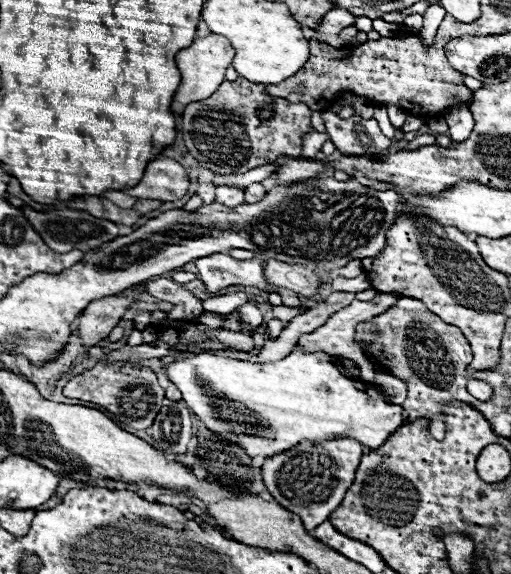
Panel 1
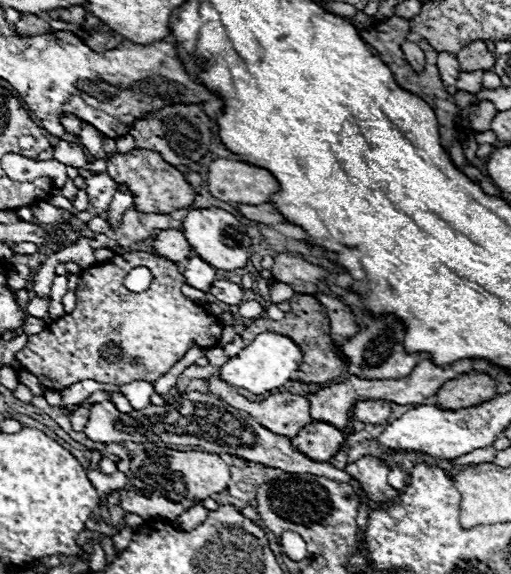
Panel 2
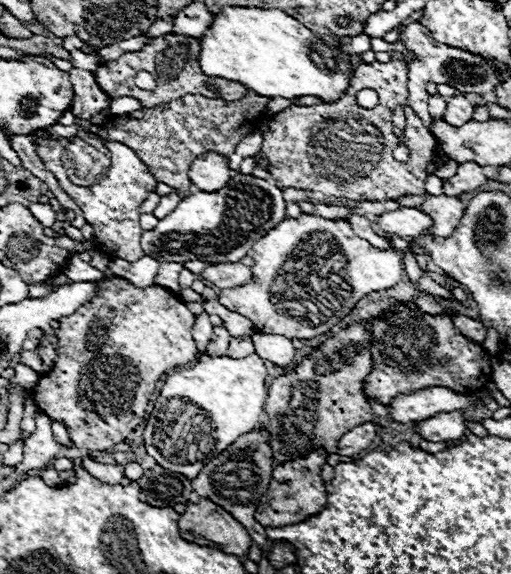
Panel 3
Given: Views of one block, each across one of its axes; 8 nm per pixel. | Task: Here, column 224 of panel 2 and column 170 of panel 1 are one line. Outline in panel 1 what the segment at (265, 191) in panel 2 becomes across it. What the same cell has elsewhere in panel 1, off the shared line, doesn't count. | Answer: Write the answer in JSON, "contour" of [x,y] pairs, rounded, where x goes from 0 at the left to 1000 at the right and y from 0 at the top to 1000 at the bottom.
{"contour":[[[317,272],[290,286],[282,310],[262,328],[247,328],[243,334],[262,345],[341,352],[368,334],[368,324],[372,314],[360,289],[337,275]]]}

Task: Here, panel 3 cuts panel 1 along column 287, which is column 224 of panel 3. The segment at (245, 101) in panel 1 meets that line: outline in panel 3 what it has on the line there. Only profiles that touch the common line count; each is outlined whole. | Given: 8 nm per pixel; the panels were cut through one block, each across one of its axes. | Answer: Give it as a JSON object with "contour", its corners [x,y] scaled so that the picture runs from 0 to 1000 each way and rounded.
{"contour":[[[485,157],[474,174],[458,178],[372,164],[309,188],[278,188],[258,199],[215,202],[196,220],[192,237],[204,244],[247,251],[270,268],[294,303],[305,307],[305,317],[321,317],[344,328],[356,341],[368,341],[372,286],[399,265],[423,265],[446,275],[458,265],[462,251],[505,223],[505,213],[521,199],[521,181],[528,174],[532,171],[524,167],[505,167],[497,157]]]}

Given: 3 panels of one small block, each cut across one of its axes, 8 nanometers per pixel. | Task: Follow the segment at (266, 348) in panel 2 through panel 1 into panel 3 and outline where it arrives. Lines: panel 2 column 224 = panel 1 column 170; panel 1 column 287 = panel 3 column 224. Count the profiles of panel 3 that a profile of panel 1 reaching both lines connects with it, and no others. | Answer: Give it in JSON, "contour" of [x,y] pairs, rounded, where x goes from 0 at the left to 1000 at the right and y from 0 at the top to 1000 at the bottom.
{"contour":[[[489,617],[481,624],[411,624],[395,620],[384,627],[376,641],[341,648],[325,659],[317,683],[305,704],[325,704],[333,690],[356,690],[356,697],[372,697],[372,704],[387,704],[395,718],[411,718],[411,732],[419,732],[419,787],[411,794],[427,794],[442,784],[466,760],[493,753],[509,742],[513,707],[521,700],[521,638],[505,617]]]}

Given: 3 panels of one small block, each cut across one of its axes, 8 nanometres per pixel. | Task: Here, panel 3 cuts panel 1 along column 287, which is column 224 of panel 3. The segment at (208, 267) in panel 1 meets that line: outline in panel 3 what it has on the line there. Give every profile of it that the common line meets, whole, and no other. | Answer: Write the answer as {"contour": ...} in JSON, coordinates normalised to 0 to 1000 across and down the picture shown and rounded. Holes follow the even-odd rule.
{"contour":[[[591,373],[587,380],[560,380],[560,383],[552,383],[552,390],[544,390],[540,397],[532,397],[521,411],[513,411],[513,418],[505,418],[505,422],[497,425],[497,432],[493,432],[493,439],[489,439],[489,446],[497,449],[493,488],[489,488],[485,495],[477,495],[477,498],[434,505],[434,512],[431,512],[431,530],[438,530],[442,537],[450,537],[450,540],[458,540],[458,544],[481,551],[485,557],[493,557],[493,564],[497,564],[497,571],[501,571],[505,578],[517,578],[517,582],[552,582],[552,585],[560,585],[560,589],[587,589],[587,592],[595,592],[595,589],[614,589],[614,585],[622,585],[622,582],[642,578],[654,564],[661,564],[661,561],[697,533],[697,526],[701,526],[705,519],[712,519],[716,512],[740,509],[740,505],[759,505],[759,502],[773,498],[785,488],[791,469],[787,462],[787,443],[791,443],[791,439],[795,439],[795,436],[775,439],[775,436],[740,436],[740,432],[732,432],[720,418],[697,411],[693,401],[689,401],[689,394],[685,394],[685,387],[677,387],[677,383],[638,383],[638,380],[626,380],[626,376],[599,376],[599,373]],[[665,436],[669,436],[669,443],[677,446],[677,456],[681,456],[681,463],[677,463],[677,491],[669,491],[669,474],[658,470],[658,456],[665,456]]]}

